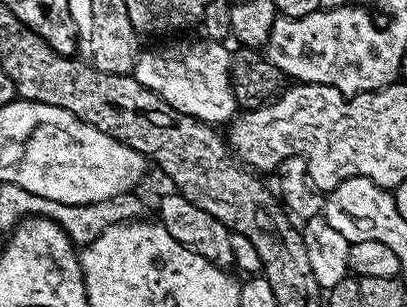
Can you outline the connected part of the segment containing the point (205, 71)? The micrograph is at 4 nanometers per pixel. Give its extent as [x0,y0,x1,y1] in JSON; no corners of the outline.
[132,37,238,125]

